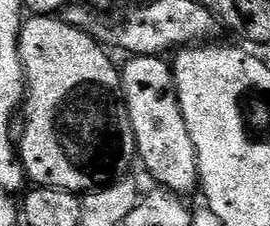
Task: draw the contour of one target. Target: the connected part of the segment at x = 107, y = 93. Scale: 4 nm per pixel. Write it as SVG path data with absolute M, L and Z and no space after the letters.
M32 16L29 19L20 28L26 101L22 107L24 131L18 134L18 153L27 181L83 196L127 179L132 165L138 162L136 137L130 124L128 103L124 101L121 71L108 59L109 51L89 31L74 28L63 17Z

